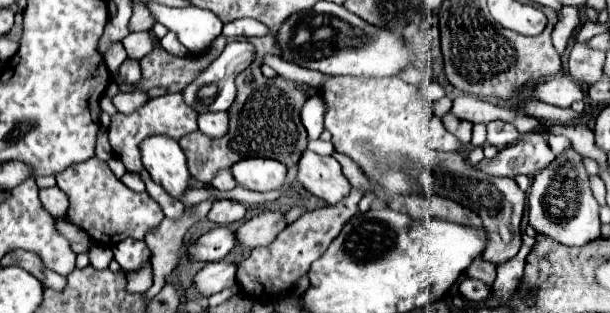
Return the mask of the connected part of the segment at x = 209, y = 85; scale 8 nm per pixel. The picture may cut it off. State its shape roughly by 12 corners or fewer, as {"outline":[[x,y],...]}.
{"outline":[[247,40],[221,56],[183,90],[203,112],[229,110],[235,78],[255,60]]}

